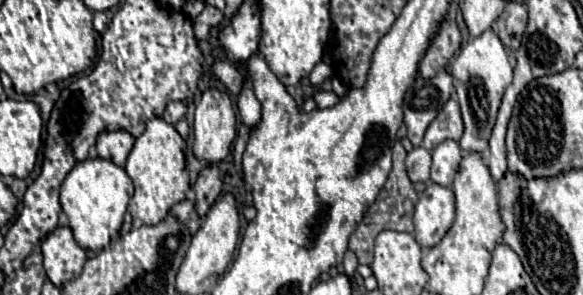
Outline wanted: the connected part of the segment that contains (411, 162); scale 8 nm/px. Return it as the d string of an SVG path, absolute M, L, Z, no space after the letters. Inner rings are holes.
M414 148L408 158L406 158L406 170L408 170L408 178L412 182L428 182L430 180L430 150L426 148Z

